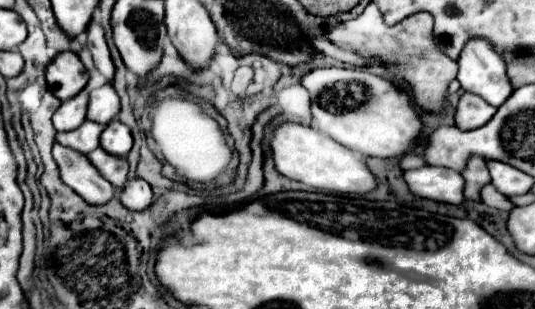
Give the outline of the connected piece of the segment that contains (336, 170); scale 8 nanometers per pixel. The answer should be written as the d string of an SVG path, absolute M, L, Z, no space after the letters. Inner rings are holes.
M293 121L277 125L273 129L271 153L273 153L275 169L281 175L301 181L319 191L327 189L327 191L339 193L339 195L349 195L349 193L363 195L363 193L375 189L375 185L377 185L375 177L367 169L361 153L355 153L355 151L339 145L331 137L315 131L309 125L301 125L301 123L293 123Z

